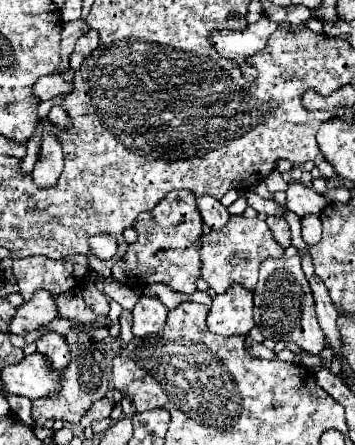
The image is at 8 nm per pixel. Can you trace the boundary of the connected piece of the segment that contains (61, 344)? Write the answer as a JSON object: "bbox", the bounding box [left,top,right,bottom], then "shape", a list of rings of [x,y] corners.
{"bbox":[36,333,70,369],"shape":[[[46,333],[36,341],[36,345],[38,345],[38,353],[46,355],[52,361],[54,369],[64,369],[70,363],[70,349],[64,335]]]}

